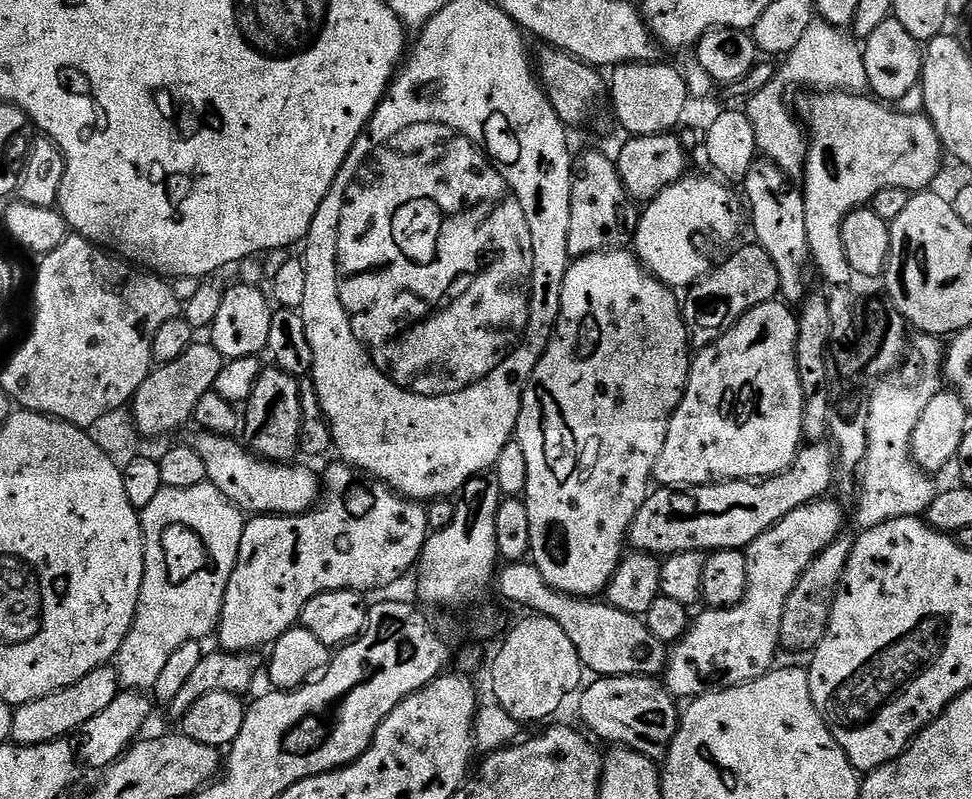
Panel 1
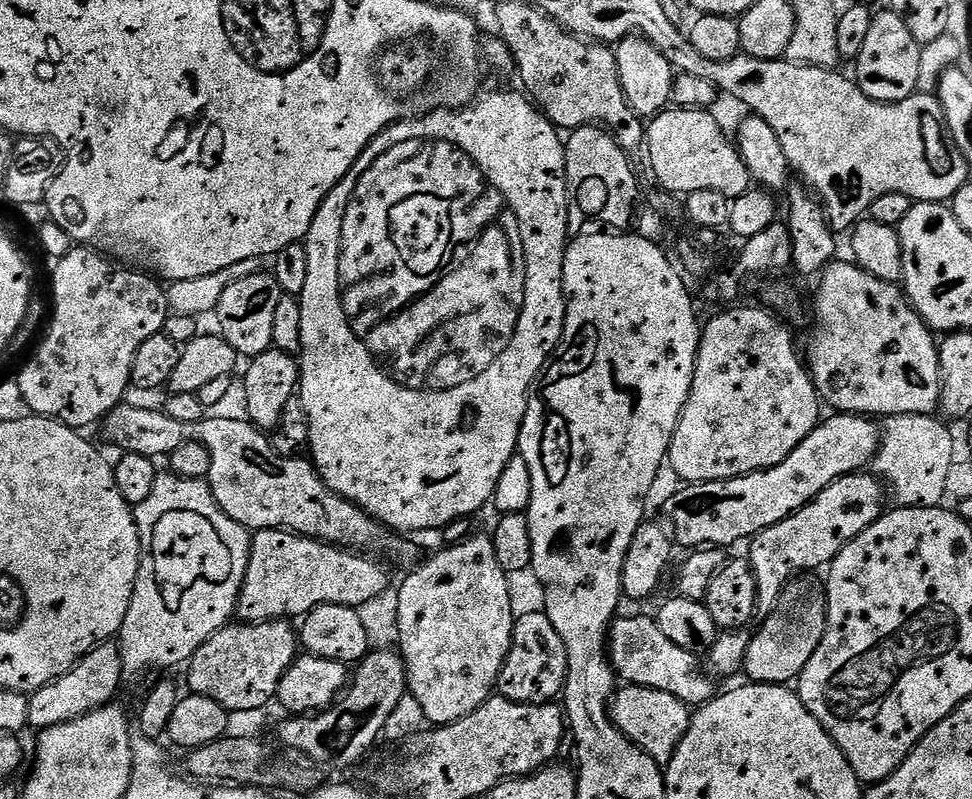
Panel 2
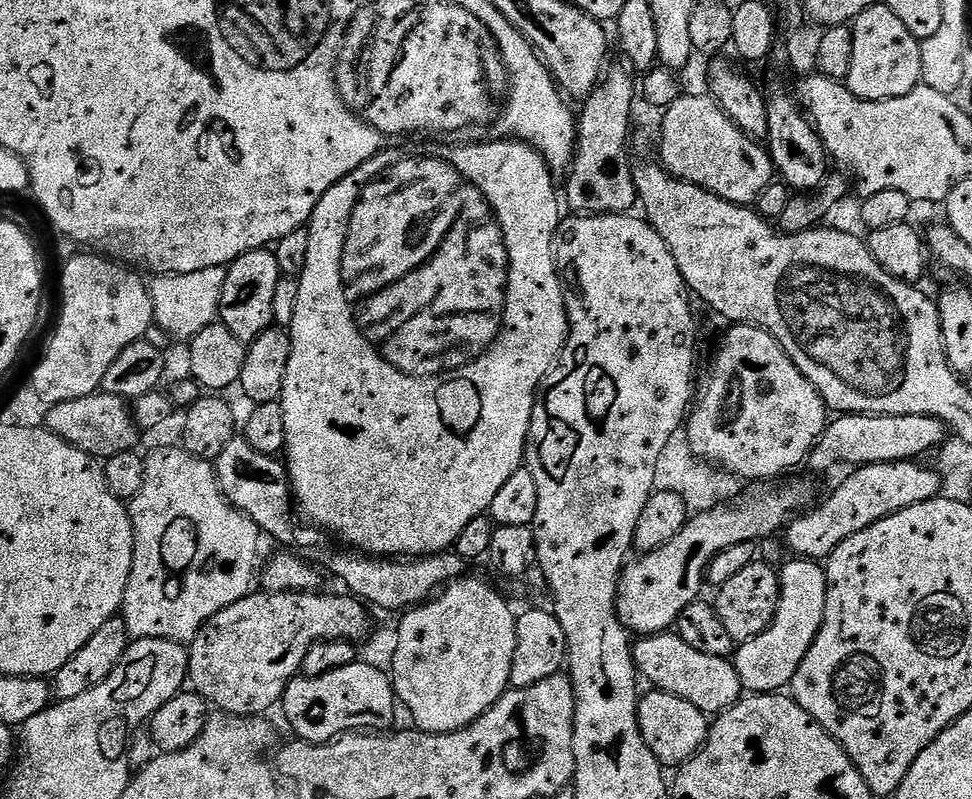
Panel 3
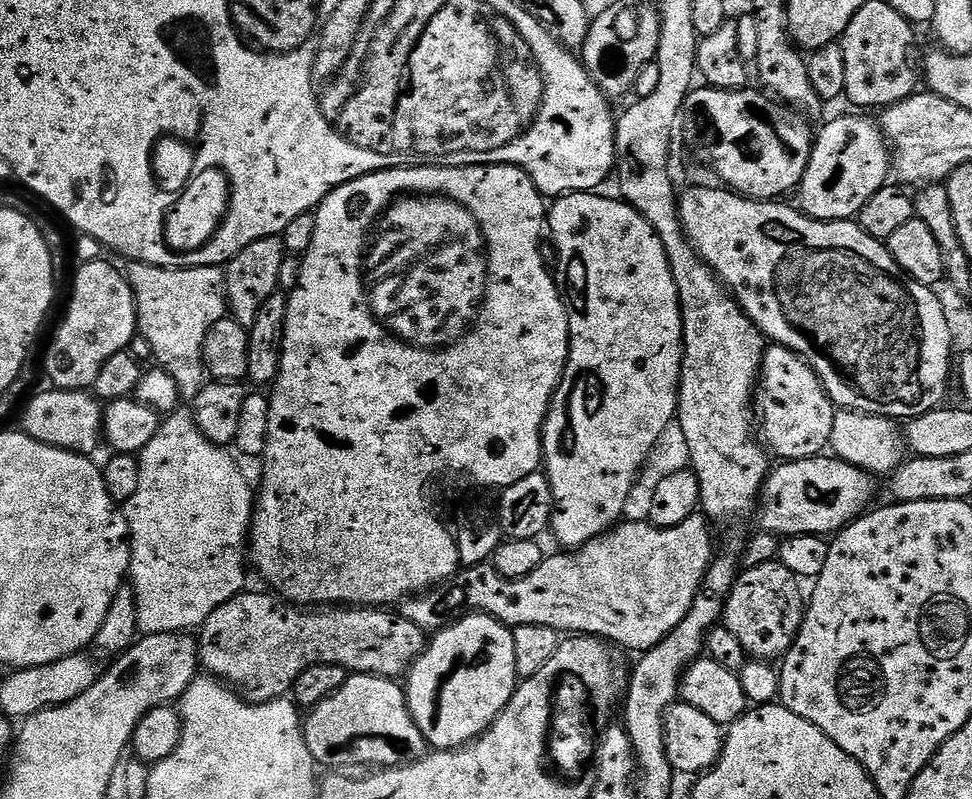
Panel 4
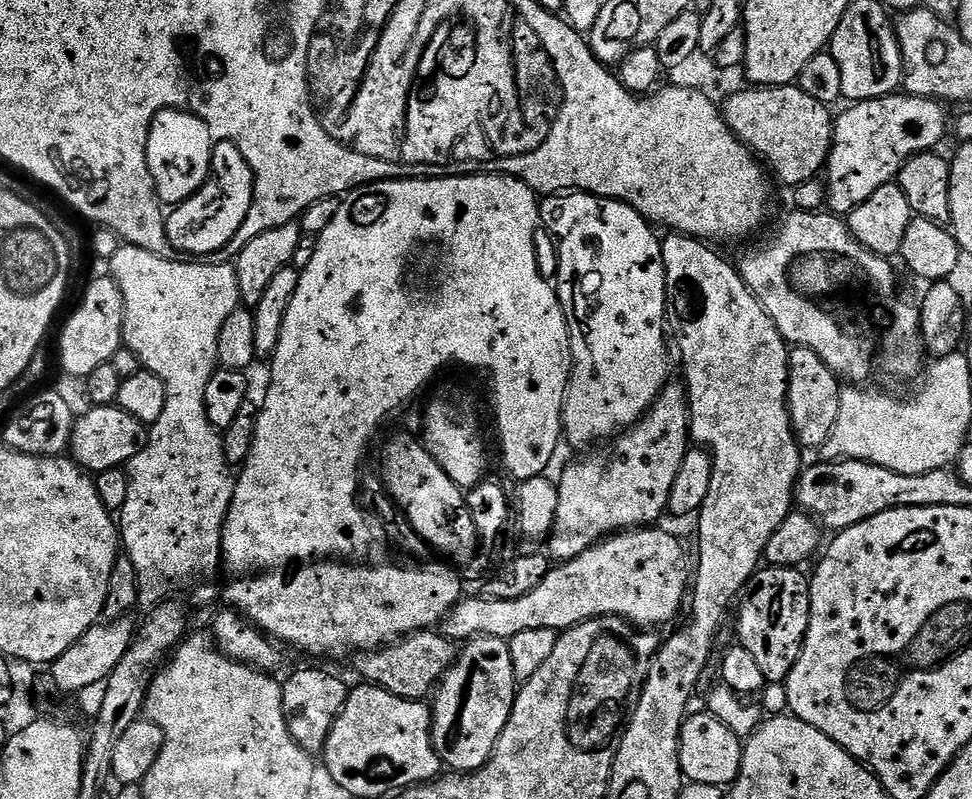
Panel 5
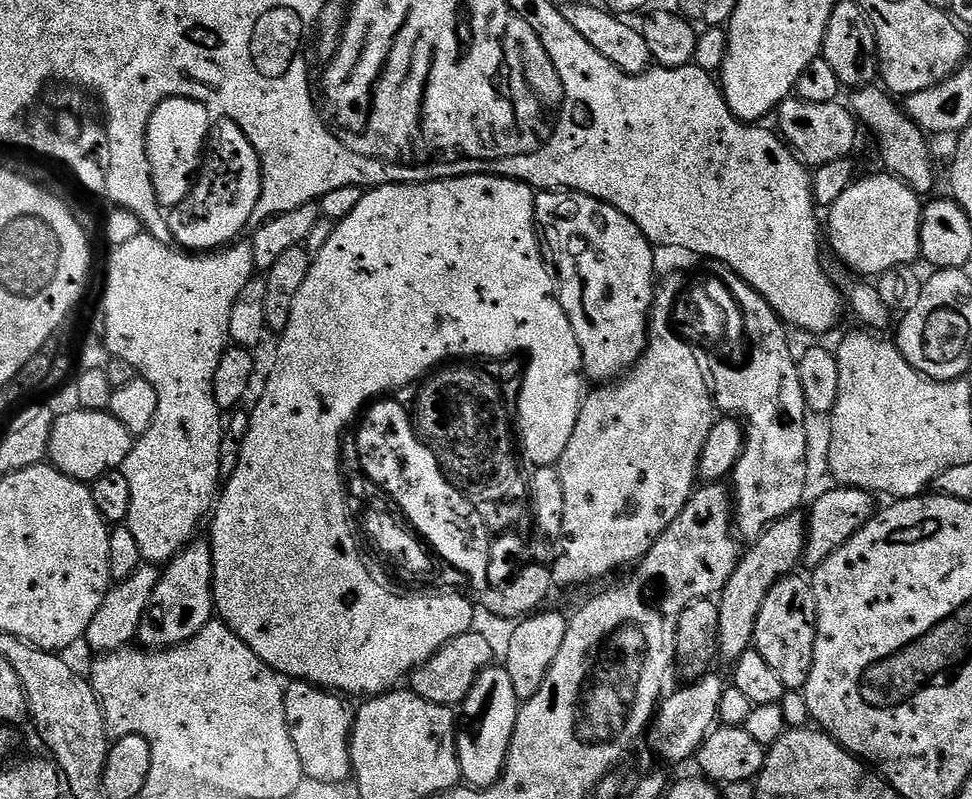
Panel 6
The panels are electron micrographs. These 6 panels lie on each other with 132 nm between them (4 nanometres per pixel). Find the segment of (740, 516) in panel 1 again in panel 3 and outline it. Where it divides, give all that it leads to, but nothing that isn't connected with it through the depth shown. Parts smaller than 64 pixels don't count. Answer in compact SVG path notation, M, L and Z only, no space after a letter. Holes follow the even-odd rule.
M840 414L829 423L824 430L816 448L808 457L807 467L816 472L828 472L835 464L852 464L848 466L863 466L866 464L885 464L899 460L915 461L916 456L924 456L931 448L939 449L949 439L950 429L944 421L933 416L866 416L863 414Z

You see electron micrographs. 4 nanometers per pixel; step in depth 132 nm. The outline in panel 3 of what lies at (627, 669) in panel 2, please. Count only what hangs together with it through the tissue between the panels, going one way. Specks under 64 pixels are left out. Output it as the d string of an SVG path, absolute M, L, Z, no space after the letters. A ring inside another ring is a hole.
M671 631L661 632L654 636L640 636L635 641L632 656L636 659L636 670L641 677L649 680L653 689L666 694L678 694L678 698L686 698L693 706L698 706L709 717L715 718L720 713L730 710L745 695L738 671L731 659L714 654L702 654L702 650L694 650L694 646L686 646L686 642Z

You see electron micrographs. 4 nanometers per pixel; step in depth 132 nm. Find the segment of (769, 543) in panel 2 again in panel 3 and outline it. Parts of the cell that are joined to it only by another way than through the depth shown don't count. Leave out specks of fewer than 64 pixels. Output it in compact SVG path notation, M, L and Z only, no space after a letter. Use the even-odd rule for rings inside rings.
M911 460L886 462L885 464L866 464L857 467L824 501L821 499L807 514L800 514L787 525L788 544L793 548L795 555L800 558L824 562L829 556L854 534L862 534L874 522L894 514L898 510L906 510L910 506L918 506L927 500L937 499L941 495L941 474L935 467L919 468L919 463Z

